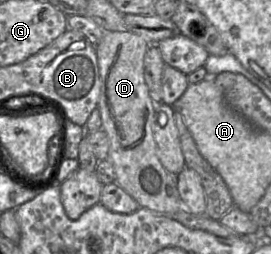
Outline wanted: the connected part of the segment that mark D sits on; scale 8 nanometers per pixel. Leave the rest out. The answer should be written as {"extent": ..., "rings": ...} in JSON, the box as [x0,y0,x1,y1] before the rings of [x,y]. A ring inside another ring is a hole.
{"extent":[96,30,183,215],"rings":[[[129,30],[105,32],[96,47],[100,74],[99,109],[102,129],[108,135],[110,148],[108,160],[115,172],[115,182],[139,205],[163,215],[172,215],[183,207],[177,188],[177,175],[167,171],[156,154],[153,136],[155,102],[150,97],[144,77],[144,56],[151,43]]]}

